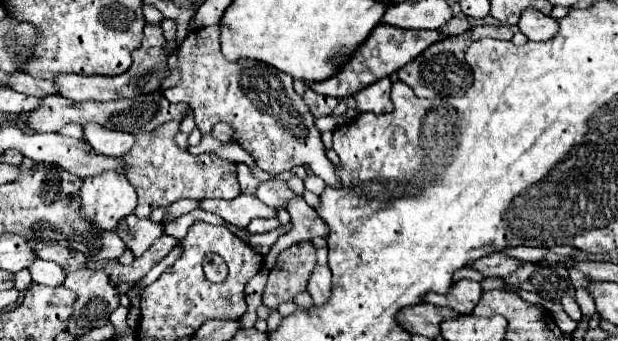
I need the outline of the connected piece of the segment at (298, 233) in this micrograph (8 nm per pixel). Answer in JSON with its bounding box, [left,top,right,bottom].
[265,200,329,268]

